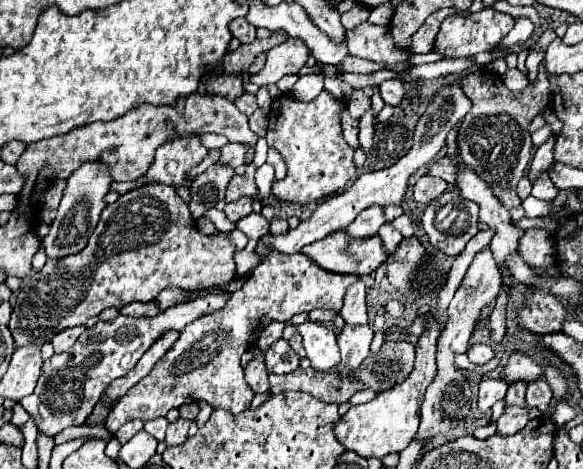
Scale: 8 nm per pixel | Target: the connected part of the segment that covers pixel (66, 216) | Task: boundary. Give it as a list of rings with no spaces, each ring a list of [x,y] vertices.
[[[86,162],[76,172],[72,172],[72,176],[68,178],[64,196],[60,200],[60,206],[58,206],[58,216],[50,226],[50,232],[42,240],[44,252],[50,260],[62,260],[64,256],[72,256],[86,248],[88,236],[94,232],[94,228],[100,220],[100,212],[106,206],[104,196],[108,194],[110,182],[112,182],[112,178],[110,178],[106,166],[98,164],[98,162]]]

